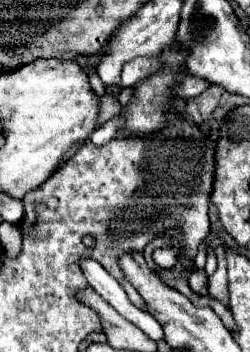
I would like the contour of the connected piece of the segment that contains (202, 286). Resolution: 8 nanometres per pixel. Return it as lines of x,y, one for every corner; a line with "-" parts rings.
194,271
192,275
190,275
190,279
188,279
188,283
190,283
190,289
194,291
194,293
200,293
200,295
206,295
206,273
204,271

